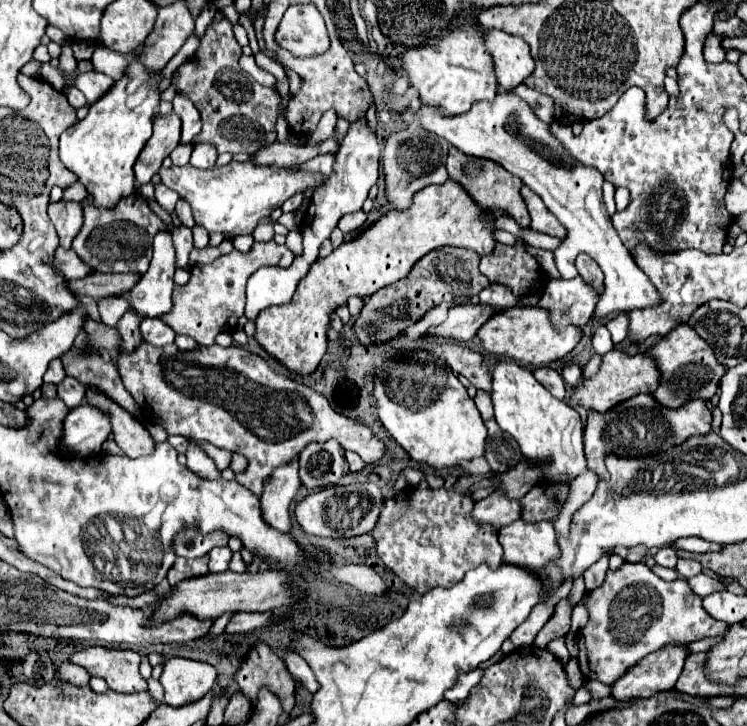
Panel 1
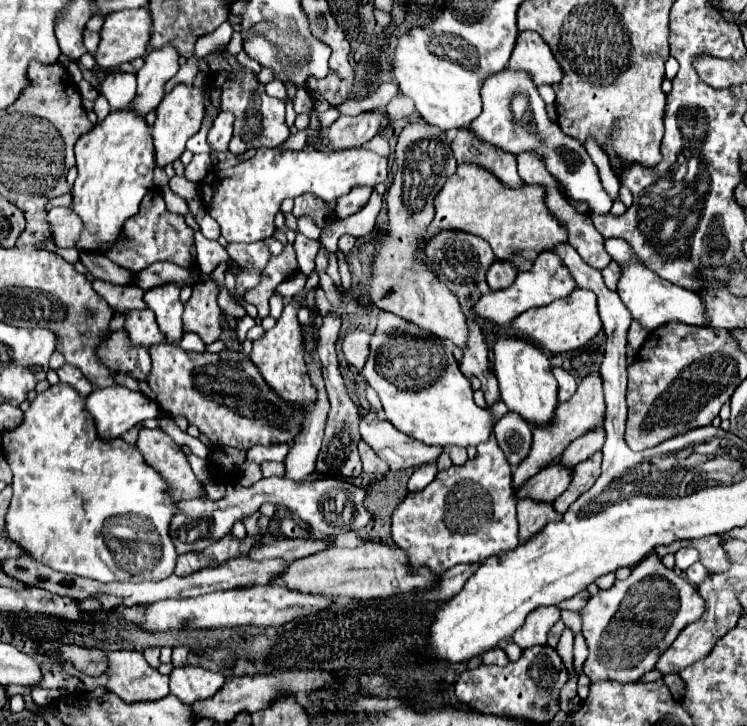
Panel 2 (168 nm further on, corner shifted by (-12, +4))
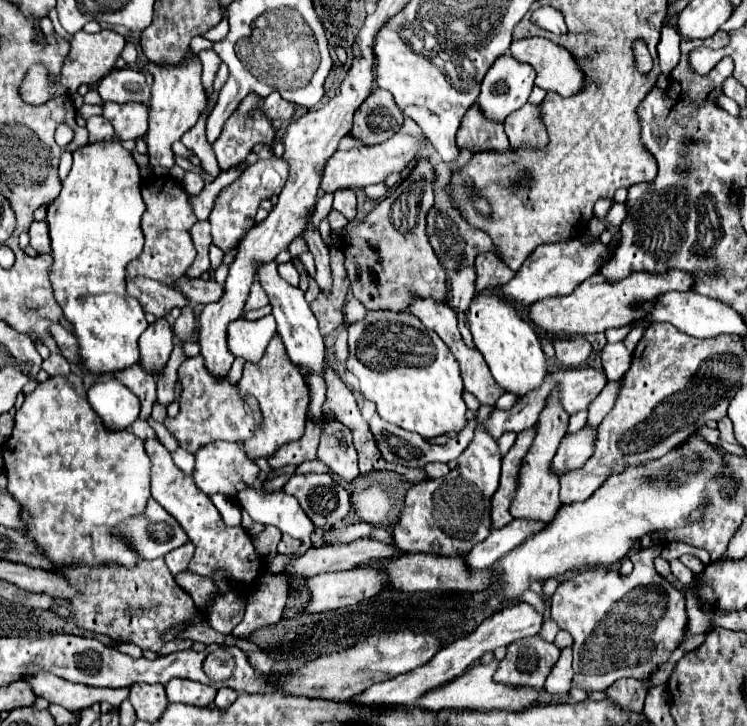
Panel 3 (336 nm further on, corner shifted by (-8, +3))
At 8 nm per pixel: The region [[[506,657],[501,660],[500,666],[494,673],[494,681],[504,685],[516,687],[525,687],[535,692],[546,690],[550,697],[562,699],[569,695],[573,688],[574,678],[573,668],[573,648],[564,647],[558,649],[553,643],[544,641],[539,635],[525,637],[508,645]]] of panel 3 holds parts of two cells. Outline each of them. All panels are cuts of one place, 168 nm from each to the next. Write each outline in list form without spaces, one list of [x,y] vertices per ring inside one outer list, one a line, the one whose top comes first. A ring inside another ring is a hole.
[[[539,635],[525,637],[508,645],[506,657],[494,673],[494,681],[525,687],[535,692],[545,690],[545,682],[558,662],[561,649]]]
[[[564,647],[561,649],[558,662],[554,664],[551,674],[546,679],[546,693],[548,693],[550,697],[556,697],[556,699],[566,697],[566,695],[569,695],[570,689],[573,688],[573,678],[573,648]]]

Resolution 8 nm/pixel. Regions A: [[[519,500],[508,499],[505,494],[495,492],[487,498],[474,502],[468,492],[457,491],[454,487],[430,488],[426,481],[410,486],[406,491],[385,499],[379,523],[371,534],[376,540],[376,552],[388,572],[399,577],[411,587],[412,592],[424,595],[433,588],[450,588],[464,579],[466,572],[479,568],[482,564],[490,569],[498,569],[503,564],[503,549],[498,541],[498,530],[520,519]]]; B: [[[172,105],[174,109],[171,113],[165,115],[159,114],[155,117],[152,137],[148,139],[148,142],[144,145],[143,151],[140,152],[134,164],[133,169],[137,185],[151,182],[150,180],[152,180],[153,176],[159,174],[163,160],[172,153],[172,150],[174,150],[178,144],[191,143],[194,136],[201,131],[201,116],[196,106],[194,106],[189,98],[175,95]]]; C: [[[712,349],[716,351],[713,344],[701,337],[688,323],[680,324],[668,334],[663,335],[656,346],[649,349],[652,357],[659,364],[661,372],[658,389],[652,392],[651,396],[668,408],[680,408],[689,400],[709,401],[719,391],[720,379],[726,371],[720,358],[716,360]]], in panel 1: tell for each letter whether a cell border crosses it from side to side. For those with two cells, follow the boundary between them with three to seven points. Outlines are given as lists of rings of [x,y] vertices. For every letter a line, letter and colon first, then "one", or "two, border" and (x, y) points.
A: two, border (475, 502), (470, 512), (472, 518), (477, 523), (488, 524), (497, 531)
B: two, border (173, 111), (180, 121), (179, 138), (181, 142)
C: one

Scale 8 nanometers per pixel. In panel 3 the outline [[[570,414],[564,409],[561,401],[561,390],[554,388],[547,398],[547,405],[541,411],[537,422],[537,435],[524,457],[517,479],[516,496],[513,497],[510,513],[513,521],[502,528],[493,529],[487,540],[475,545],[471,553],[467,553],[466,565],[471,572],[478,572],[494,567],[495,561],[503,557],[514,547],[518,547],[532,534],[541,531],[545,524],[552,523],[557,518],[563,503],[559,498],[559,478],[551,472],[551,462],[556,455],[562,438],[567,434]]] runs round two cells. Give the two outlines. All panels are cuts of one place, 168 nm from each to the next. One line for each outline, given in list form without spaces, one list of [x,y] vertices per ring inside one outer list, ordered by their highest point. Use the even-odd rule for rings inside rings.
[[[554,388],[547,398],[547,405],[541,411],[537,422],[537,435],[524,457],[517,479],[516,496],[513,497],[510,513],[513,520],[521,519],[527,522],[552,523],[557,518],[563,503],[559,498],[559,478],[551,472],[551,462],[556,455],[562,438],[567,434],[570,414],[564,409],[561,401],[561,390]]]
[[[515,519],[502,528],[493,529],[487,540],[475,545],[471,553],[467,553],[466,565],[471,572],[478,572],[494,567],[495,561],[503,557],[514,547],[518,547],[532,534],[541,531],[545,523],[527,522]]]

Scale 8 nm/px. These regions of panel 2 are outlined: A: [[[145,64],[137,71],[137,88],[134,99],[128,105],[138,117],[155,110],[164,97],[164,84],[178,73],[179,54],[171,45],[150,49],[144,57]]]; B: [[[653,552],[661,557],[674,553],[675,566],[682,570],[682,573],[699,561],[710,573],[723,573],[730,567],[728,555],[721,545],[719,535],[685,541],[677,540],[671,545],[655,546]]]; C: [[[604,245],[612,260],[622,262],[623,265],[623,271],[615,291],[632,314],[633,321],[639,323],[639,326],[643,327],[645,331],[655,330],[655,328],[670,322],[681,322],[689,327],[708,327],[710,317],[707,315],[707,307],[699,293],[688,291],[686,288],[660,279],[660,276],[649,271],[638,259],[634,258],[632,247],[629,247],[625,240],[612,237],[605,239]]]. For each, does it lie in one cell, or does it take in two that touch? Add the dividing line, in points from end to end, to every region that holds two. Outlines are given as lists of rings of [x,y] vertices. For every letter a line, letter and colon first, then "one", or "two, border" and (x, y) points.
A: one
B: two, border (674, 553), (681, 546), (691, 545), (699, 554), (700, 560)
C: one

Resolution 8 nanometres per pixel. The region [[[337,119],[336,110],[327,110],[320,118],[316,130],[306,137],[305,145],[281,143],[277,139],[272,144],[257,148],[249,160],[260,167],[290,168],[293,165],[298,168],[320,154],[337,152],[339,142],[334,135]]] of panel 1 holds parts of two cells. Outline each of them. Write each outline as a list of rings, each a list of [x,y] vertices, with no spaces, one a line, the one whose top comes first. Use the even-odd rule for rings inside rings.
[[[333,109],[327,110],[322,115],[322,118],[320,118],[320,122],[318,122],[316,130],[314,130],[312,134],[309,134],[306,137],[307,138],[306,144],[314,146],[321,142],[324,142],[325,139],[327,140],[327,138],[334,135],[337,119],[338,117],[336,110]]]
[[[335,135],[330,136],[317,145],[297,145],[292,143],[281,143],[278,139],[272,144],[266,144],[257,148],[250,156],[250,162],[256,166],[279,168],[298,168],[304,162],[311,160],[320,154],[333,153],[339,150],[339,142]]]

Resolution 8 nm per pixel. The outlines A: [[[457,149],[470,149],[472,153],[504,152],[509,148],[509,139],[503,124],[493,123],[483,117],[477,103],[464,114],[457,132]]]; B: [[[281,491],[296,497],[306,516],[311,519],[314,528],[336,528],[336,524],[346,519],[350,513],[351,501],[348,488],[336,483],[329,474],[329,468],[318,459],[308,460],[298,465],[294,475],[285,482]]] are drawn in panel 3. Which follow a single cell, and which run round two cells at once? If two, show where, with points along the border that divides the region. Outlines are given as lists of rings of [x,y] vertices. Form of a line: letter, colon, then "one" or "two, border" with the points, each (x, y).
A: one
B: two, border (328, 472), (308, 472), (294, 475)

